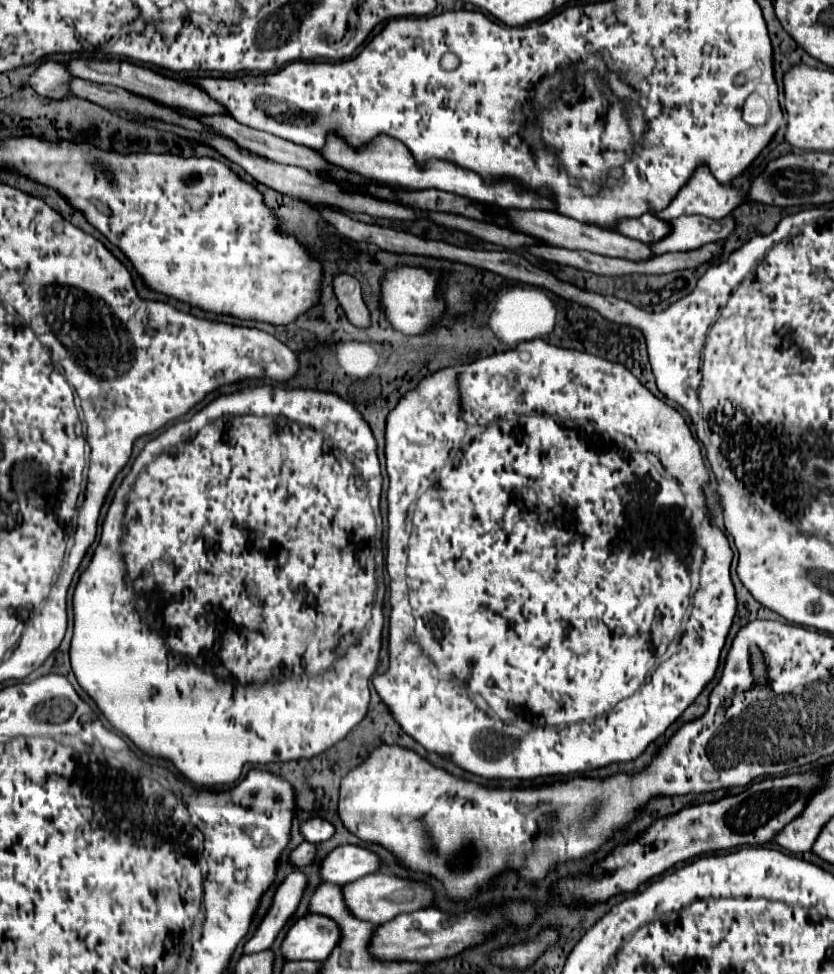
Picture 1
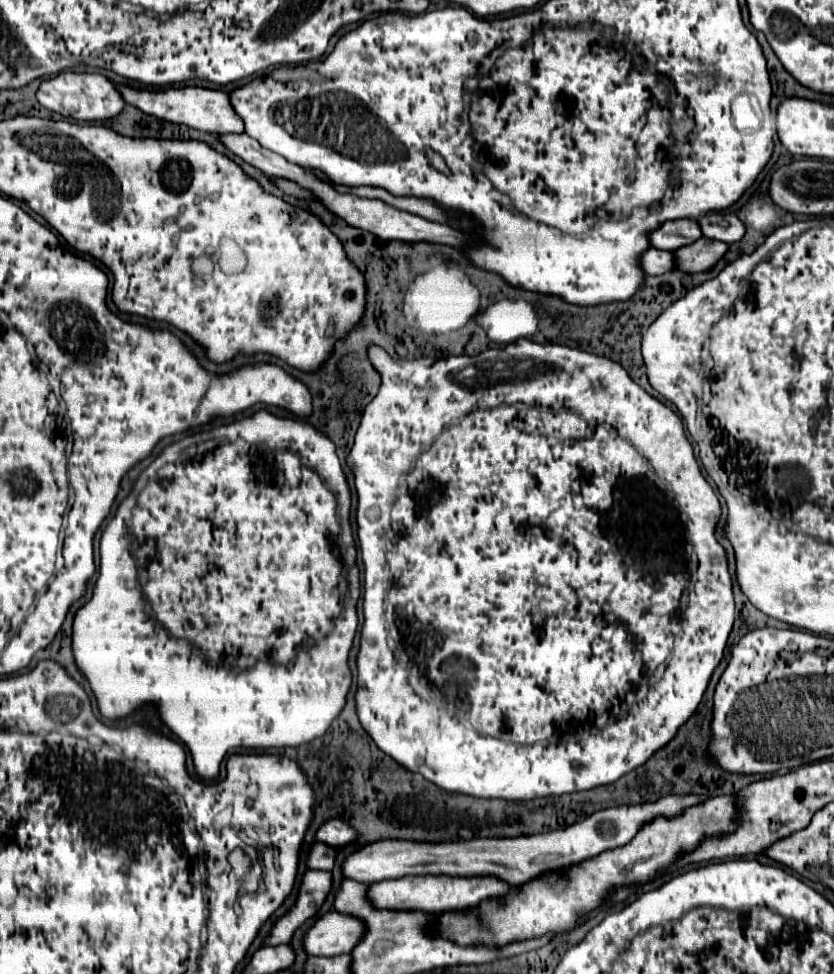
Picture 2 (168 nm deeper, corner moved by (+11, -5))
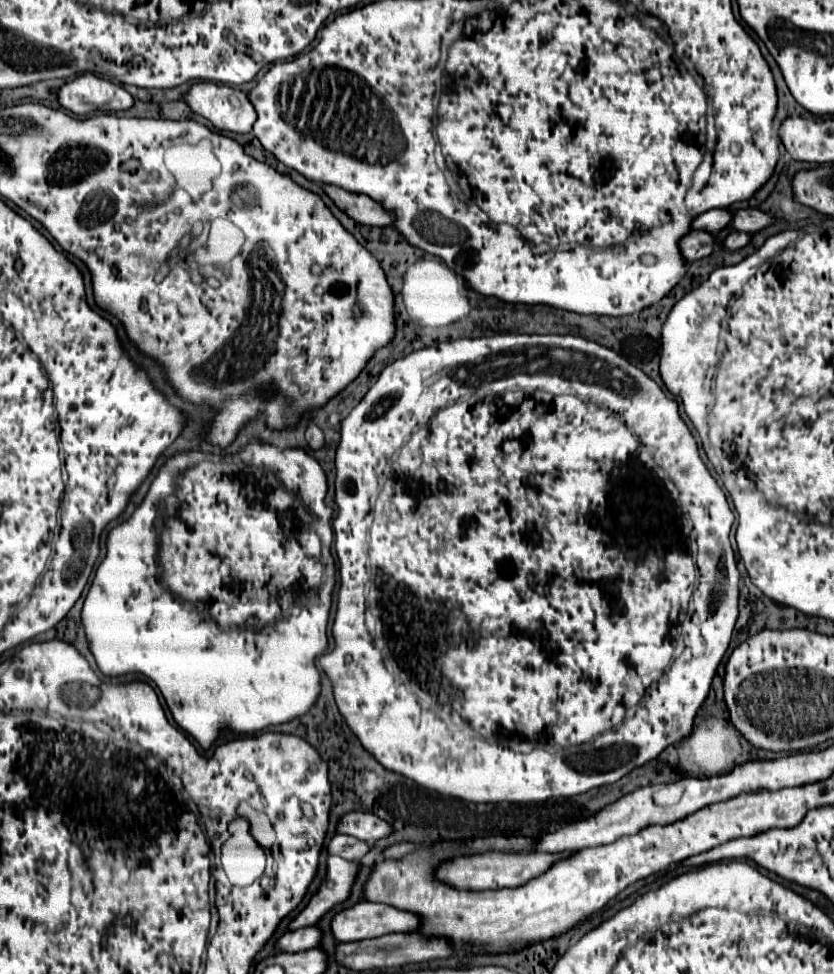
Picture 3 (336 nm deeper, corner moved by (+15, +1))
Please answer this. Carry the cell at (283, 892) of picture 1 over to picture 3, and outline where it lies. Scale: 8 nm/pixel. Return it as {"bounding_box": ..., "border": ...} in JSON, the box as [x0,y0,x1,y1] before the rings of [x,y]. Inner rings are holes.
{"bounding_box":[289,857,357,931],"border":[[[329,857],[321,887],[313,893],[305,909],[289,923],[289,929],[293,931],[315,925],[331,907],[343,903],[349,897],[355,875],[357,875],[357,863],[345,861],[341,857]]]}

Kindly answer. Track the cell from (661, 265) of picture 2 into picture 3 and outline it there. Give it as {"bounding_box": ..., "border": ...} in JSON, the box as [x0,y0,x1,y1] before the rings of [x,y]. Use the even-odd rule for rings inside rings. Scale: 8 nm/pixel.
{"bounding_box":[679,231,715,261],"border":[[[689,231],[679,241],[679,249],[681,249],[683,259],[685,261],[695,261],[695,259],[711,255],[713,241],[715,241],[715,237],[707,231]]]}

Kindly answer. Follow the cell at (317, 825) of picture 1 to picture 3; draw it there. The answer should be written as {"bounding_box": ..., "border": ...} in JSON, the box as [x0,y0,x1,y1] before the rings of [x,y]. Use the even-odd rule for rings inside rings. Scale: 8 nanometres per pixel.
{"bounding_box":[337,811,391,843],"border":[[[357,811],[357,813],[345,813],[345,817],[341,817],[341,821],[337,823],[337,833],[353,835],[361,841],[373,843],[381,837],[387,837],[391,833],[391,825],[371,813]]]}

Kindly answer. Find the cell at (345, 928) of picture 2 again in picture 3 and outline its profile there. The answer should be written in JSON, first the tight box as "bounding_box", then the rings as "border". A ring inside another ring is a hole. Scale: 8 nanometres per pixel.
{"bounding_box":[331,903,417,943],"border":[[[357,903],[333,915],[331,933],[337,943],[361,941],[387,933],[415,931],[417,917],[381,903]]]}

